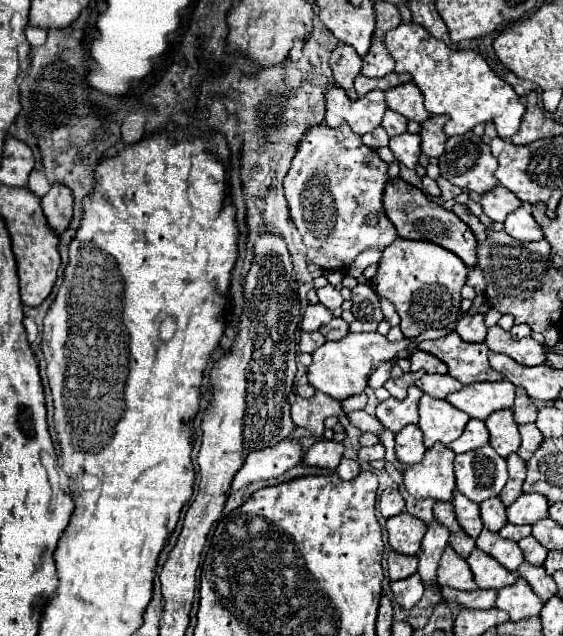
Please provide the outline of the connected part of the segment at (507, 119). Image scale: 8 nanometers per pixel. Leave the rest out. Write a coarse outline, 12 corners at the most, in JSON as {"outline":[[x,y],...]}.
{"outline":[[416,22],[386,34],[446,136],[524,118],[514,88],[474,50],[450,50]]}

